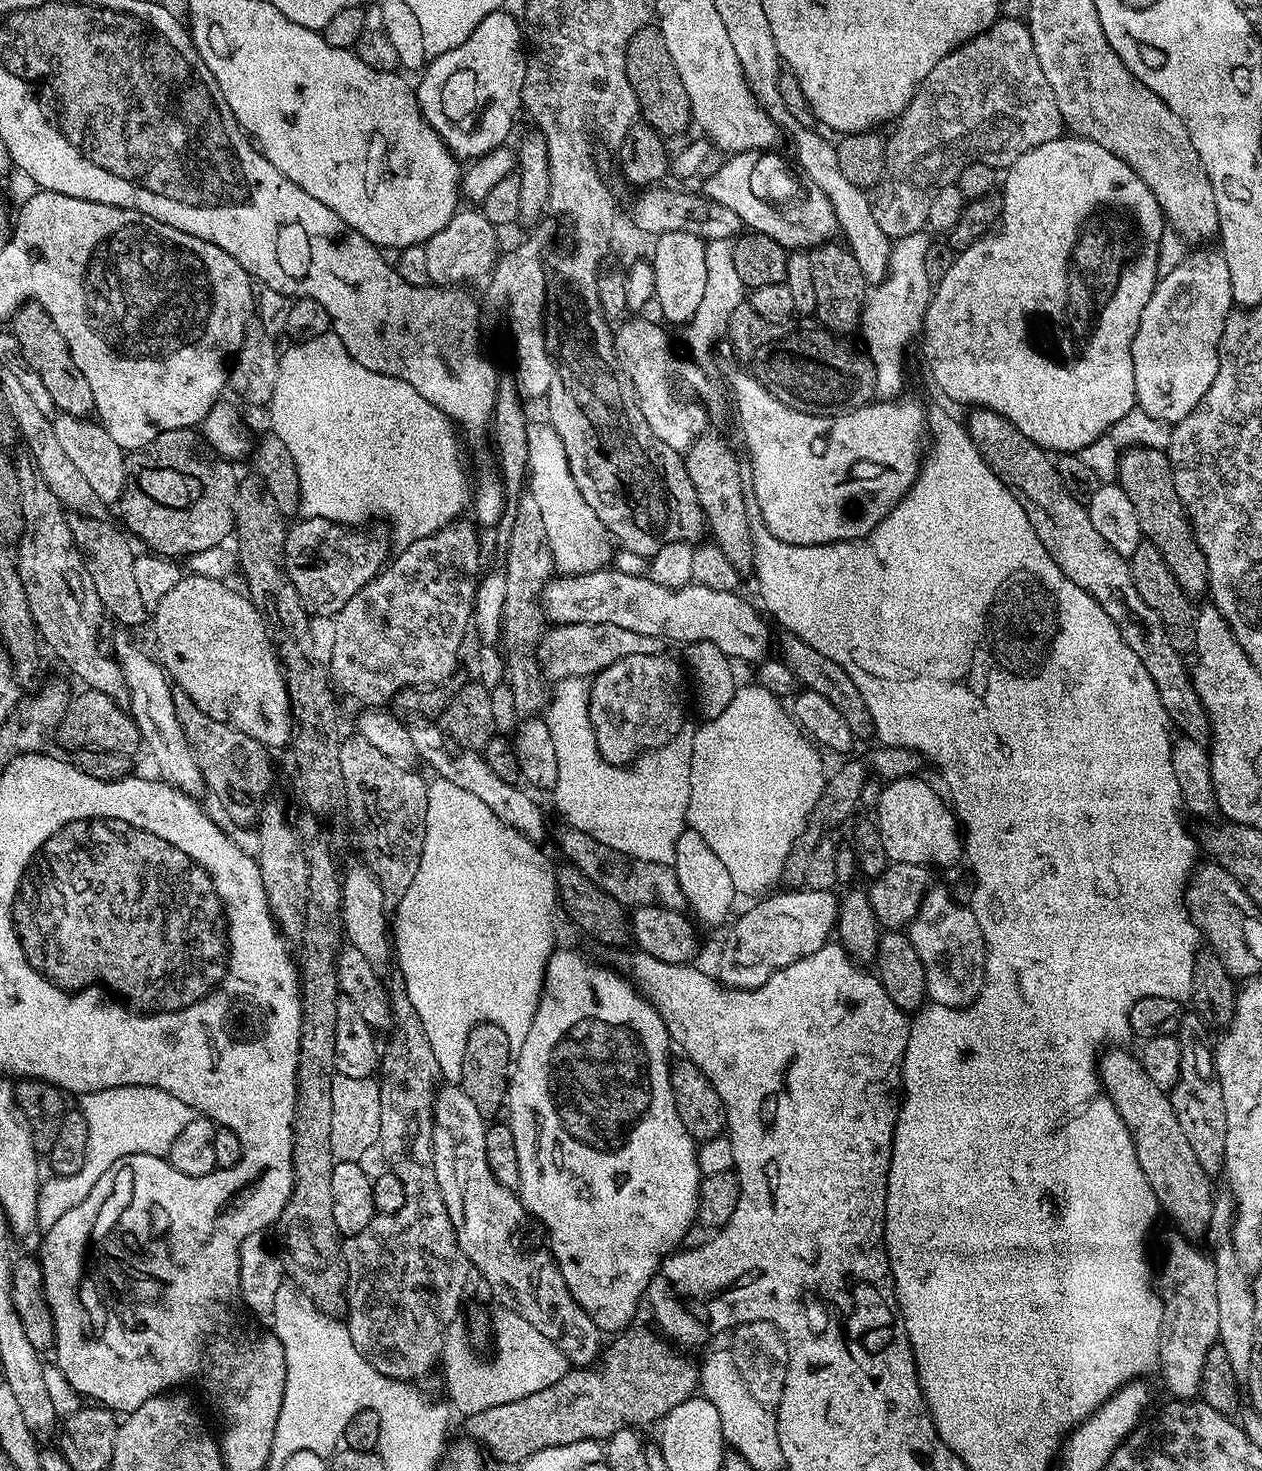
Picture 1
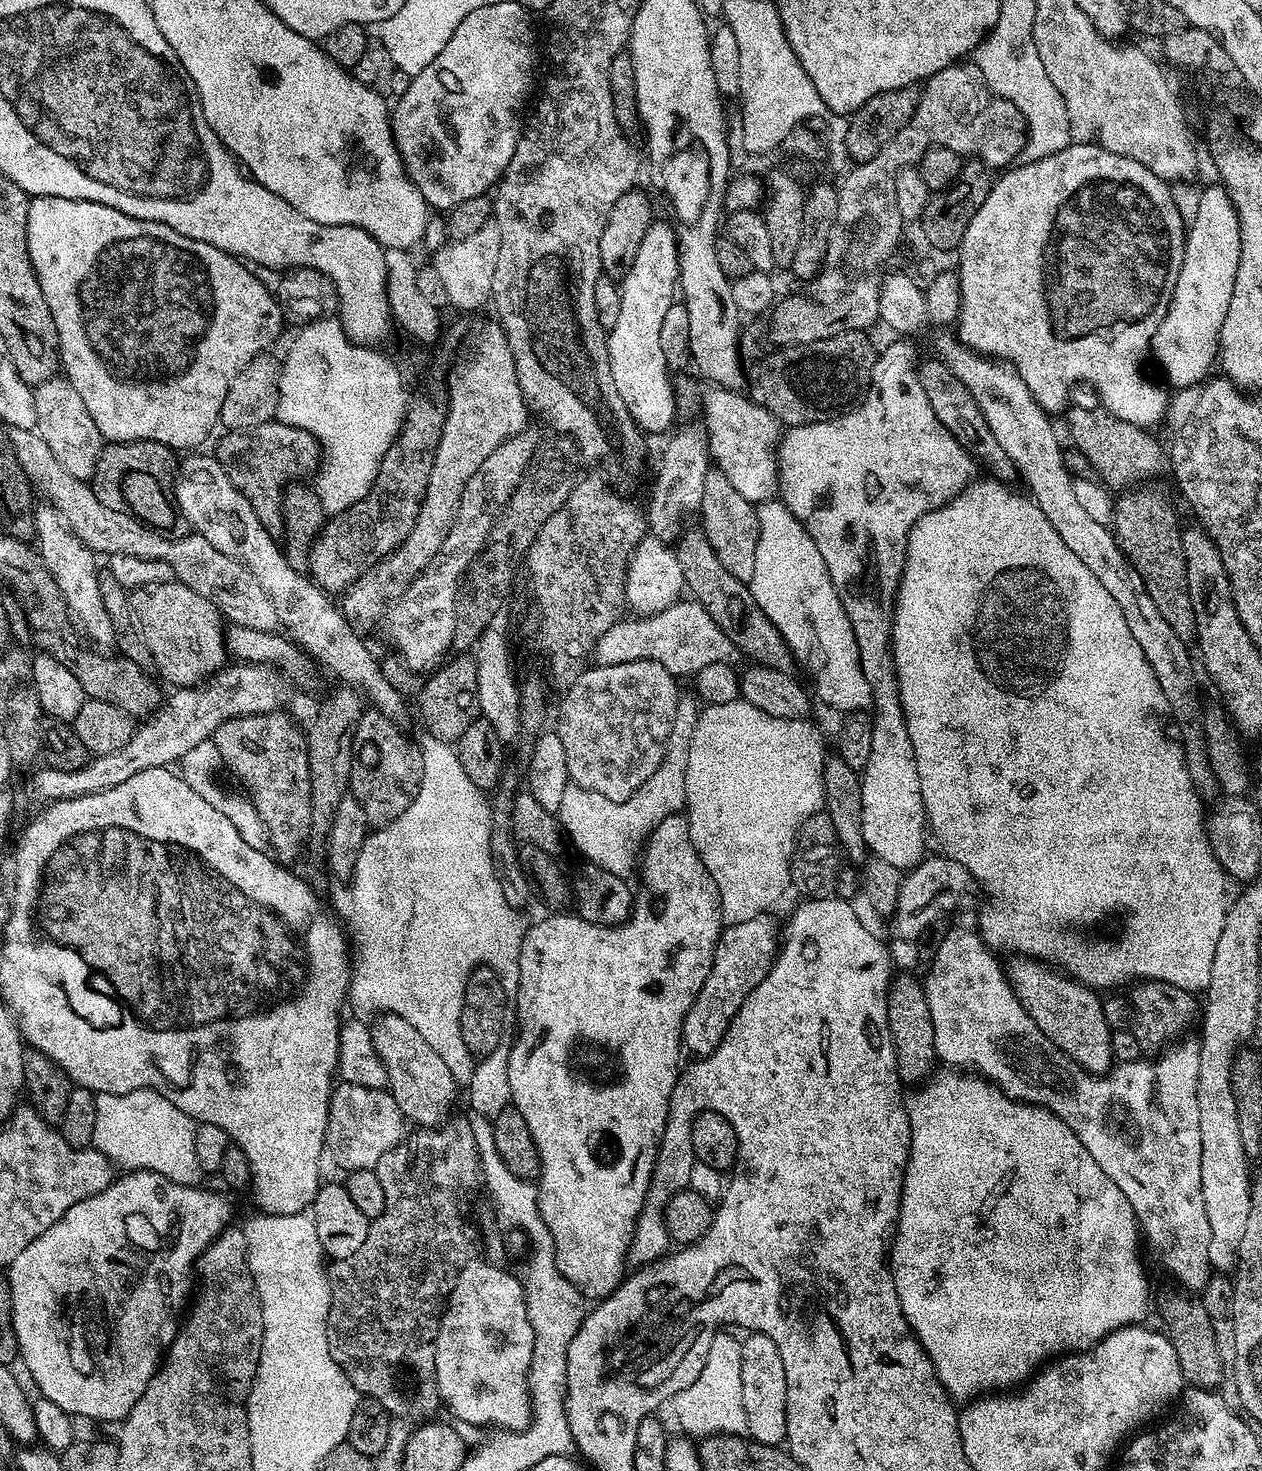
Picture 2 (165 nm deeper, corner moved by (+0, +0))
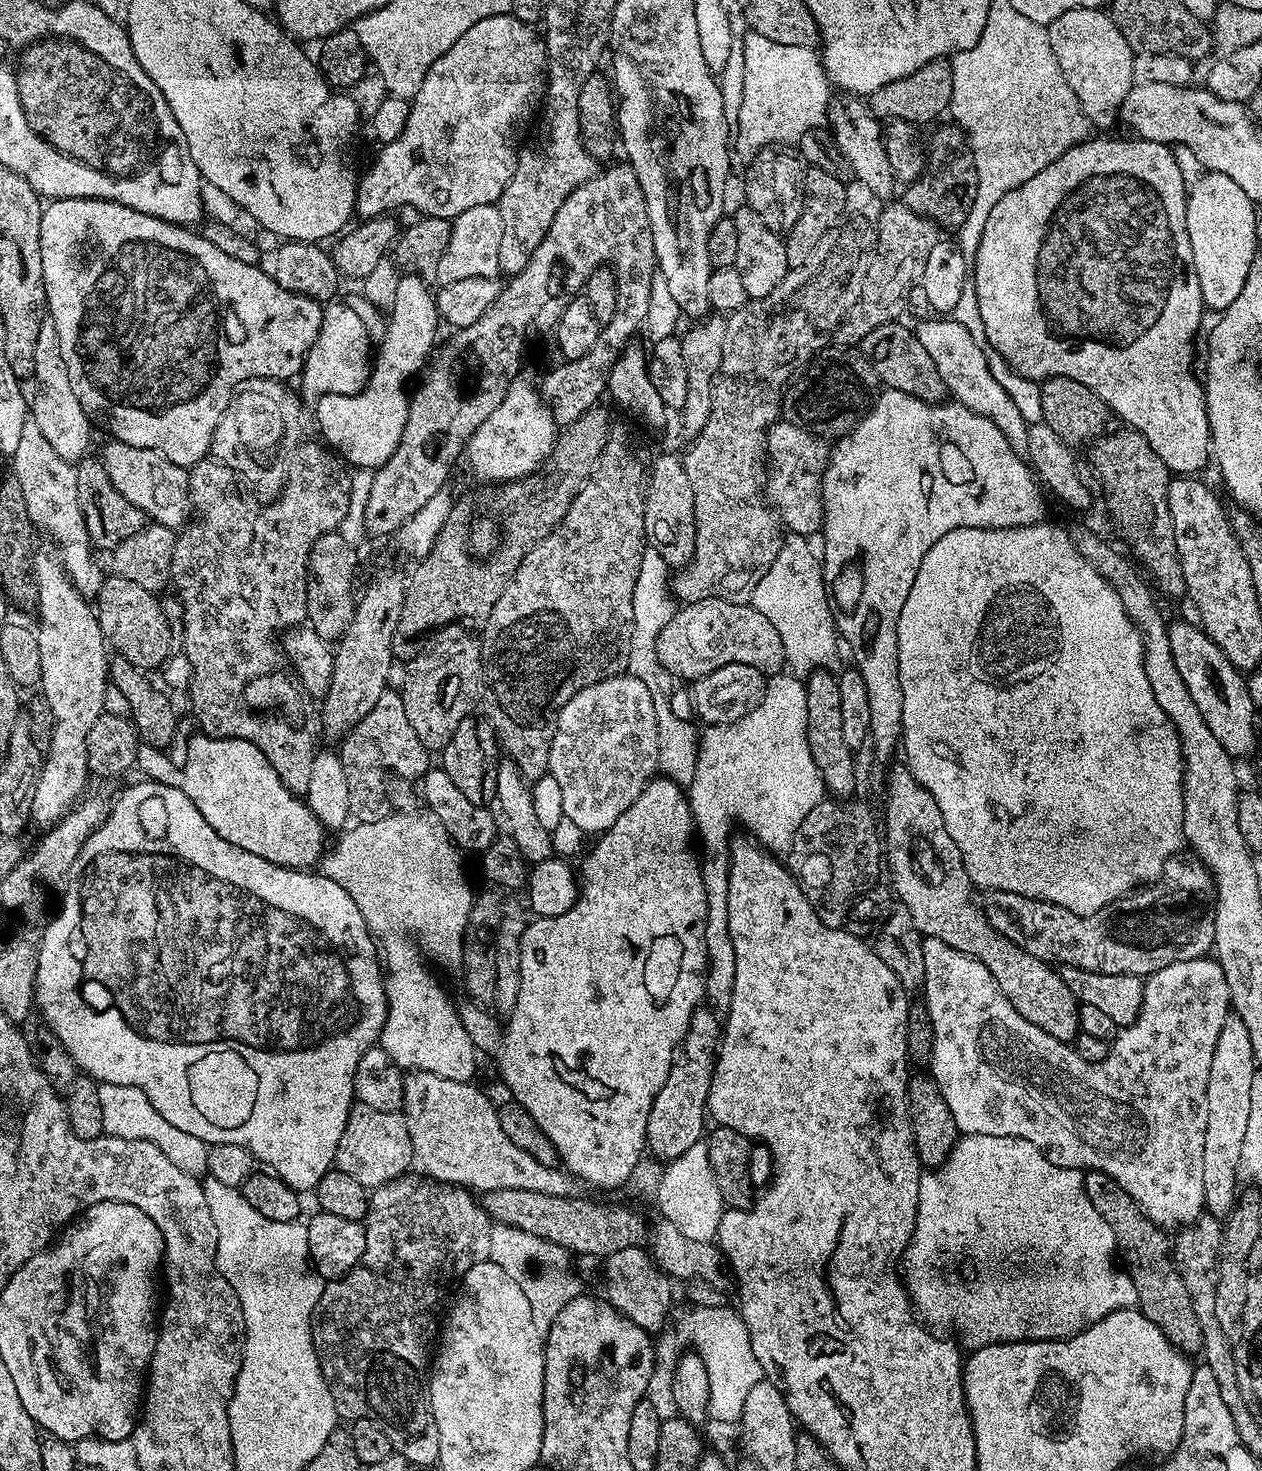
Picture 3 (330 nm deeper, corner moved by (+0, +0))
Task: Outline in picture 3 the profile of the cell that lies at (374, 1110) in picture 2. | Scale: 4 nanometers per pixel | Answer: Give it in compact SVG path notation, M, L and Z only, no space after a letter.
M359 1102L353 1103L342 1130L342 1138L338 1142L334 1168L350 1174L365 1189L371 1190L405 1175L413 1164L410 1130L406 1130L403 1115L400 1112L374 1110Z

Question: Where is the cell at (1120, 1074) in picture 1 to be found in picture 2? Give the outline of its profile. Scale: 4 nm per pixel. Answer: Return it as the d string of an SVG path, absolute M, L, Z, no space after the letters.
M1012 958L1006 964L1006 979L1011 984L1018 1002L1034 1018L1038 1030L1080 1065L1085 1072L1104 1074L1113 1067L1113 1029L1106 1022L1104 1006L1093 989L1079 981L1053 970L1047 963L1035 958Z

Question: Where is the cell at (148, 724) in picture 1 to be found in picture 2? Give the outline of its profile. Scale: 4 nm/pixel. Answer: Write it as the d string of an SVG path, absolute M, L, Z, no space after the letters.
M40 506L35 509L36 535L40 556L46 562L50 574L56 577L58 590L62 590L62 598L67 602L68 609L82 629L85 637L93 645L111 645L115 641L114 626L110 622L110 614L106 614L106 606L102 602L100 589L100 572L96 568L97 557L86 545L66 527L60 519L60 513L51 506Z

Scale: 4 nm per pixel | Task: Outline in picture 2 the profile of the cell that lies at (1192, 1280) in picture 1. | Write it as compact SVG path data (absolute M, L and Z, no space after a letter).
M957 927L944 937L942 946L938 946L938 954L934 954L934 962L927 965L926 972L928 972L928 977L923 977L922 980L926 1002L930 1006L930 1018L934 1022L934 1046L936 1047L937 1057L943 1063L945 1060L948 1063L945 1065L948 1066L973 1064L976 1067L973 1069L979 1075L991 1080L996 1087L1001 1088L1005 1096L1026 1104L1043 1106L1048 1111L1053 1112L1058 1118L1062 1118L1062 1122L1066 1122L1066 1126L1070 1126L1070 1130L1076 1133L1077 1138L1082 1142L1082 1146L1086 1150L1090 1150L1090 1156L1094 1158L1094 1162L1098 1162L1098 1166L1102 1166L1104 1174L1110 1177L1112 1184L1118 1186L1118 1190L1122 1190L1122 1194L1126 1194L1126 1198L1136 1215L1136 1223L1142 1229L1146 1248L1148 1244L1149 1250L1156 1255L1157 1262L1178 1283L1185 1284L1185 1286L1180 1286L1183 1286L1185 1289L1196 1288L1196 1290L1203 1290L1208 1281L1212 1279L1214 1269L1210 1262L1210 1218L1206 1218L1206 1202L1202 1198L1202 1134L1198 1126L1198 1098L1196 1097L1198 1063L1171 1064L1168 1060L1160 1060L1157 1064L1144 1064L1145 1062L1133 1064L1117 1063L1107 1074L1085 1072L1065 1052L1058 1050L1058 1046L1054 1046L1054 1042L1050 1042L1050 1038L1046 1038L1046 1034L1042 1034L1042 1030L1038 1030L1034 1018L1030 1018L1030 1014L1026 1014L1022 1002L1018 1002L1011 984L1006 979L1005 969L1002 967L1002 964L995 960L997 957L994 955L993 949L985 944L979 931L972 930L972 932L967 932L966 929L959 928Z

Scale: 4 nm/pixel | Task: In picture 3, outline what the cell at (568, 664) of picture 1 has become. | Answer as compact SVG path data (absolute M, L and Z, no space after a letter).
M713 596L677 607L670 622L658 634L657 658L677 681L695 682L714 670L731 664L754 666L765 674L776 674L785 667L782 638L766 614L758 614L751 603L735 604Z

